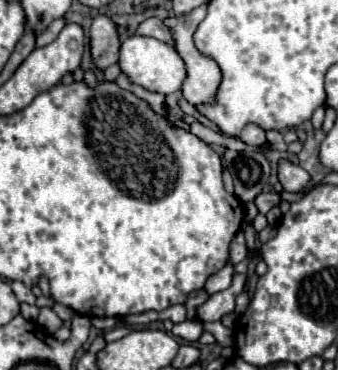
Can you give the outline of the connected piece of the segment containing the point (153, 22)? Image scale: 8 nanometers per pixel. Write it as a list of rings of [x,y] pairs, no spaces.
[[[151,17],[151,19],[143,21],[143,23],[139,25],[137,33],[139,33],[139,35],[145,35],[145,37],[155,37],[155,39],[165,41],[165,43],[171,43],[171,45],[175,43],[175,41],[173,41],[173,35],[171,35],[171,29],[165,27],[165,23],[163,23],[161,19],[157,19],[157,17]]]

